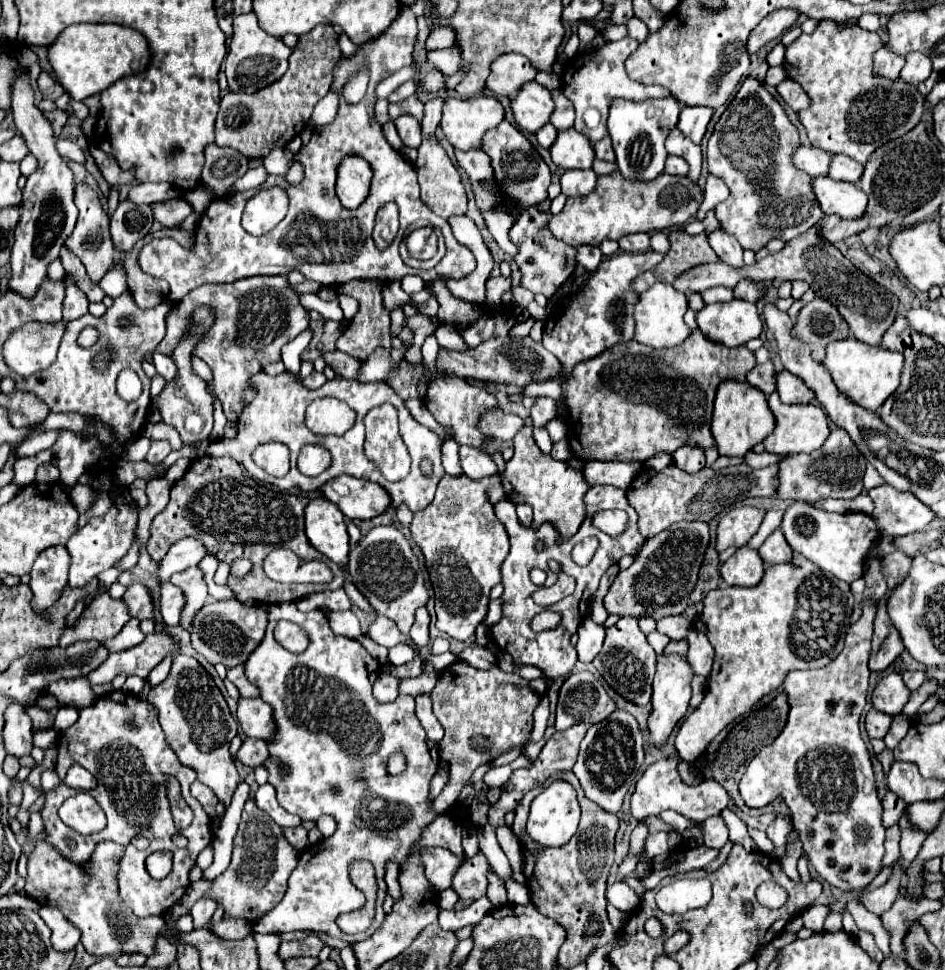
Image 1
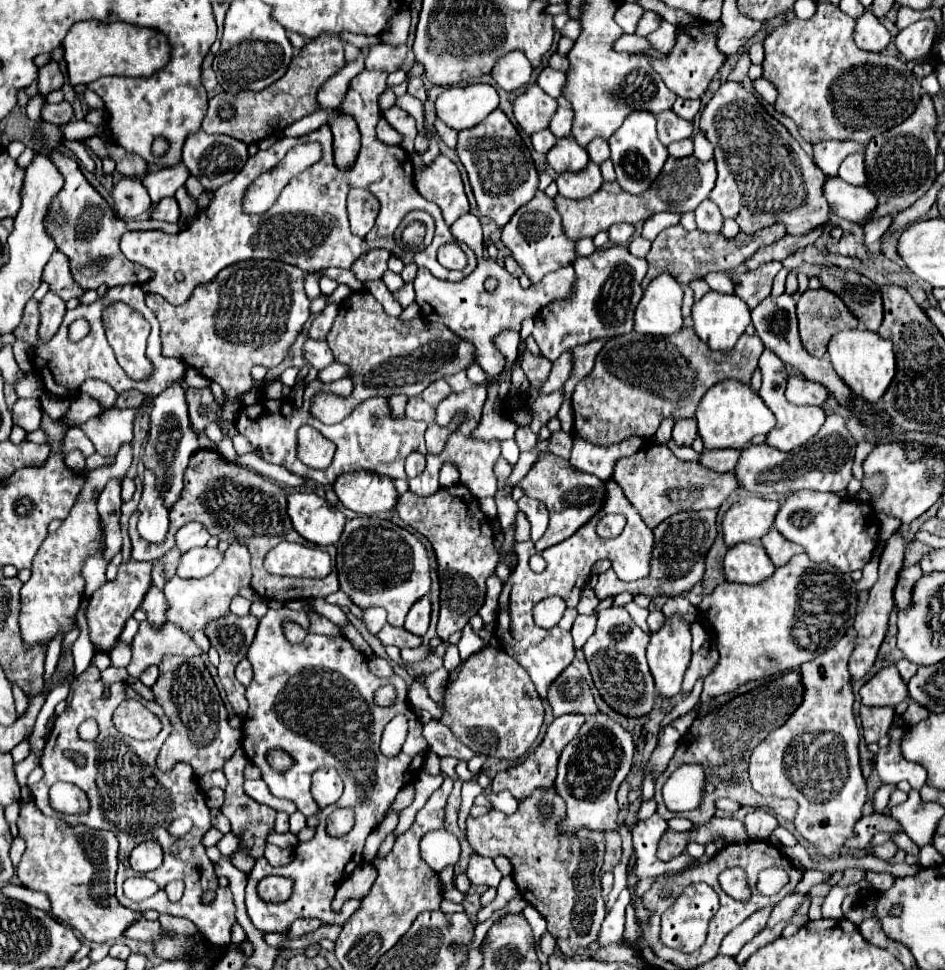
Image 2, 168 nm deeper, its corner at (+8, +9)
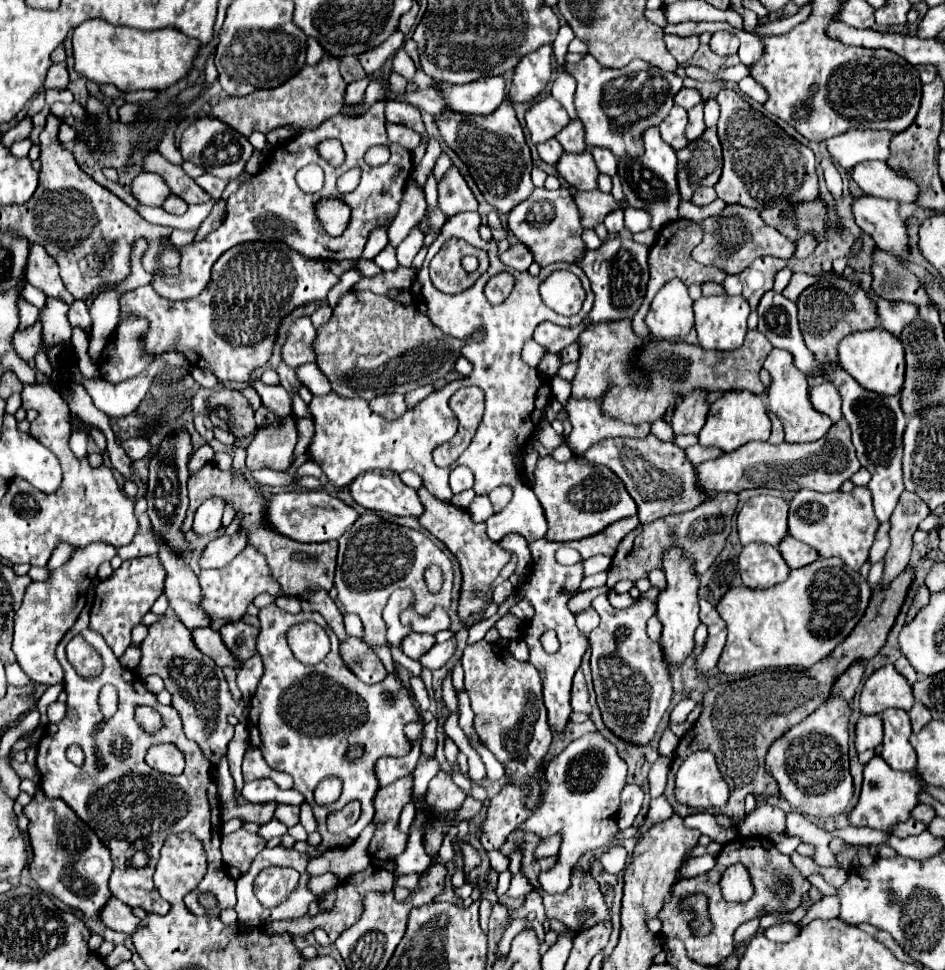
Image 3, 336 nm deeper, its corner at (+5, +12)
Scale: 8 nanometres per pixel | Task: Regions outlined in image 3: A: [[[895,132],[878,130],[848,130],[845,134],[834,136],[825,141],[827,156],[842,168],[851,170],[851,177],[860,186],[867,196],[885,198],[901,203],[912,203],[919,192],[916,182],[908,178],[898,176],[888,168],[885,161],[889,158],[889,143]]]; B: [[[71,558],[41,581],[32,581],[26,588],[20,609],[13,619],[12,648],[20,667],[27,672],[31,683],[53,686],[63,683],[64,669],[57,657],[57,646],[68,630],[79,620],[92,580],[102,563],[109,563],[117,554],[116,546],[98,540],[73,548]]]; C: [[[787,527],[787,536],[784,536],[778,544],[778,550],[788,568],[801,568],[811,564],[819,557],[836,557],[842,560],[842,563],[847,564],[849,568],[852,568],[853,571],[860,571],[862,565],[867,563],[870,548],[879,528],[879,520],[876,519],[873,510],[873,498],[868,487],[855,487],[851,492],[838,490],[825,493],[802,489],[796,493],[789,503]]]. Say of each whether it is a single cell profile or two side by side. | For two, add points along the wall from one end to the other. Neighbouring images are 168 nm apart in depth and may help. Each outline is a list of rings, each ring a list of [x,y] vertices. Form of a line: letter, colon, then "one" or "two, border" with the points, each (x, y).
A: two, border (884, 161), (878, 159), (860, 161), (853, 169)
B: one
C: two, border (788, 533), (806, 542), (819, 556)

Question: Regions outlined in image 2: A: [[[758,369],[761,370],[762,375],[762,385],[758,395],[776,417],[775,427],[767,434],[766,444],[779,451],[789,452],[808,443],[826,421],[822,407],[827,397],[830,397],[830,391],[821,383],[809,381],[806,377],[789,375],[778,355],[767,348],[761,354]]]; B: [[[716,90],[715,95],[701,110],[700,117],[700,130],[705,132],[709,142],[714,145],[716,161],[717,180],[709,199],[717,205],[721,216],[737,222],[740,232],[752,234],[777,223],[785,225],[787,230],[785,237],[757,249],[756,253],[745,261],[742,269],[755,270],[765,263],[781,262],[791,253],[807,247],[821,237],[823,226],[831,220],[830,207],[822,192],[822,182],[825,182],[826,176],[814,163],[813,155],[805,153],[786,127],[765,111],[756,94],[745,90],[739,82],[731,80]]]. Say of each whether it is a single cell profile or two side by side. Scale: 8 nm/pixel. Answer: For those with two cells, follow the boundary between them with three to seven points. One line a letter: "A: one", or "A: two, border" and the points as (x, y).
A: two, border (789, 375), (784, 389), (785, 396), (794, 404), (816, 405), (821, 408)
B: two, border (822, 227), (813, 228), (805, 234), (787, 234)

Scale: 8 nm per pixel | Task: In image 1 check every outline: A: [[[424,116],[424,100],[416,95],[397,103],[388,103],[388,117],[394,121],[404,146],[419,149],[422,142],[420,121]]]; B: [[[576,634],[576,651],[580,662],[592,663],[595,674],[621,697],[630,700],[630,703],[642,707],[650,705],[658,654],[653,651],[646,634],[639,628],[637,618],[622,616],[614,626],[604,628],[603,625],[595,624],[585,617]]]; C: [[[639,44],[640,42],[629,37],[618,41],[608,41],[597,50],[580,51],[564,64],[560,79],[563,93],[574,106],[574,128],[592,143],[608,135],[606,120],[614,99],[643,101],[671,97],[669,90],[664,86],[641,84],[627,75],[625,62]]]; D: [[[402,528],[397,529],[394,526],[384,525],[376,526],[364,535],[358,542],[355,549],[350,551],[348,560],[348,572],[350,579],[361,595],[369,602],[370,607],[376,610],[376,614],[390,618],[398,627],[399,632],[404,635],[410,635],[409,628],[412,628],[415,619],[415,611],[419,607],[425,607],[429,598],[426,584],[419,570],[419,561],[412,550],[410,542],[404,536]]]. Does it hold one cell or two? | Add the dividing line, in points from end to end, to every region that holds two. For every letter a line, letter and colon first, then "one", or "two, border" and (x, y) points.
A: two, border (393, 120), (403, 113), (409, 113), (419, 121)
B: two, border (606, 628), (603, 643), (592, 659), (592, 662)
C: one
D: one

